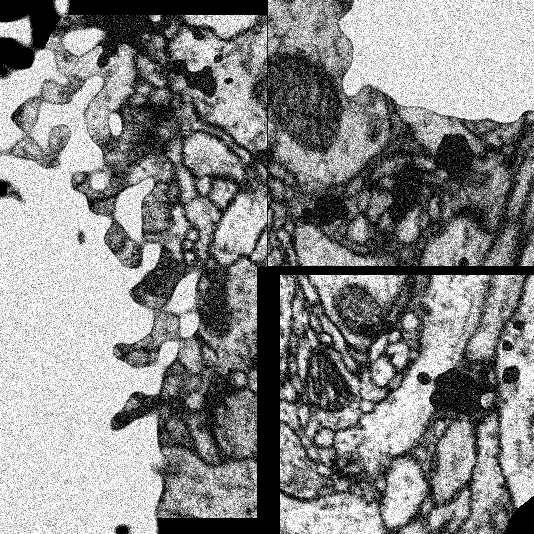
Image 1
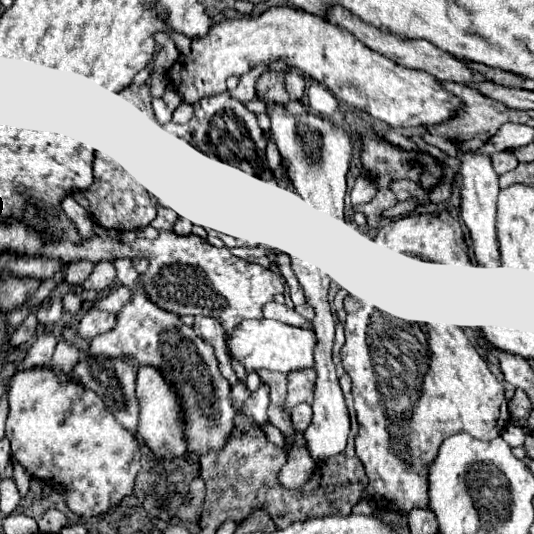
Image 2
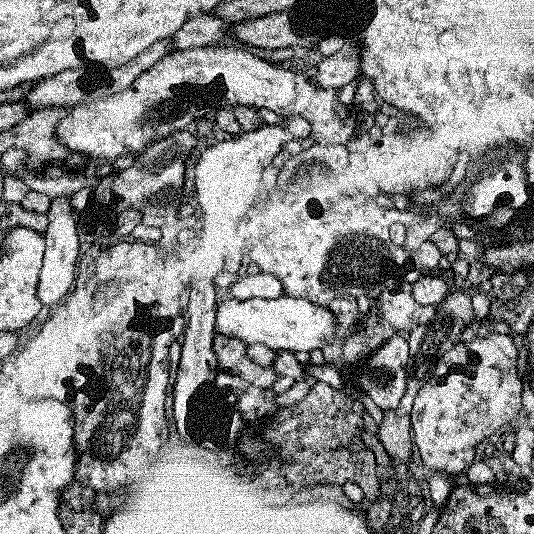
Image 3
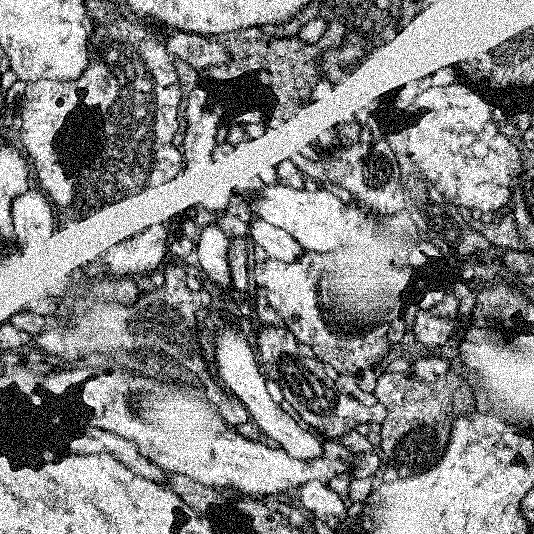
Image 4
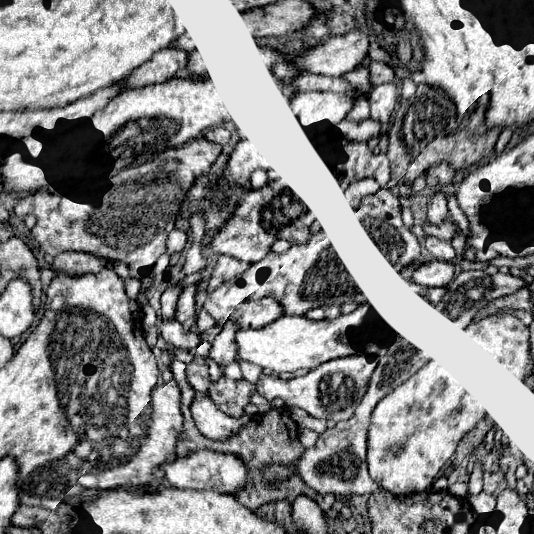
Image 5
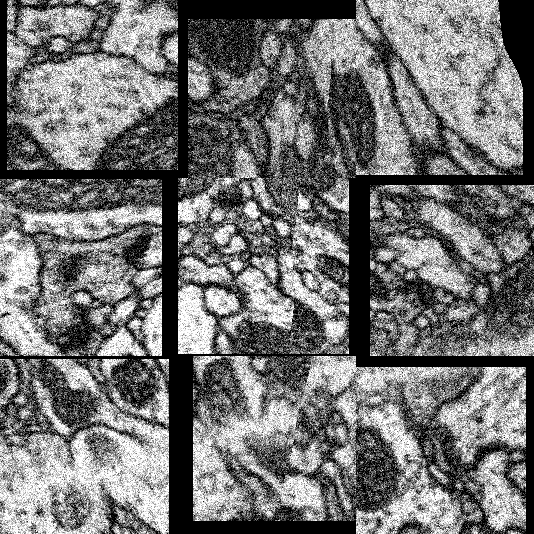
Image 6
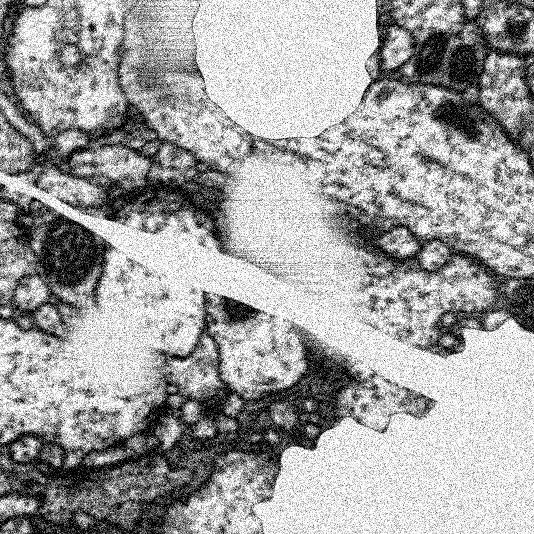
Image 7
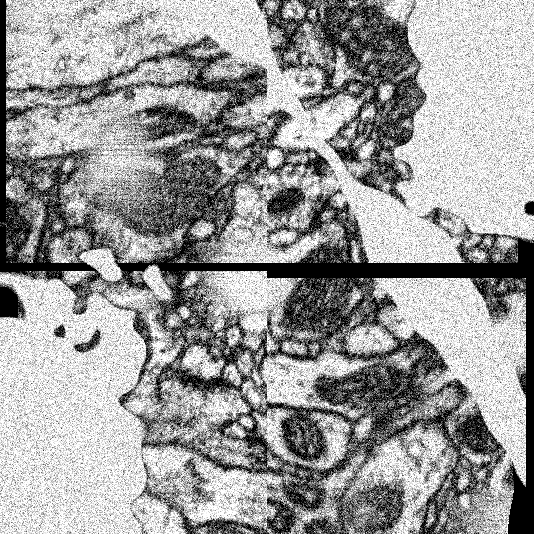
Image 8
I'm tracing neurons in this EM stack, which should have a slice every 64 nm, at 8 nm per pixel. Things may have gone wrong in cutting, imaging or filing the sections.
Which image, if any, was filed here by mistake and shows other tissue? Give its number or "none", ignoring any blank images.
7

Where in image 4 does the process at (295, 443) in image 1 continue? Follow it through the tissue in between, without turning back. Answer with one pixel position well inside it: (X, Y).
(414, 405)

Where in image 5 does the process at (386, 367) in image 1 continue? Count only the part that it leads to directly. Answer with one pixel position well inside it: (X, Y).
(220, 135)

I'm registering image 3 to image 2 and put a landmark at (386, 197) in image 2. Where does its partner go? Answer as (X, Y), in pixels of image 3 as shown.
(154, 216)

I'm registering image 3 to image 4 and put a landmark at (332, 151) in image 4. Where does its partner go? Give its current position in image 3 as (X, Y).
(339, 391)

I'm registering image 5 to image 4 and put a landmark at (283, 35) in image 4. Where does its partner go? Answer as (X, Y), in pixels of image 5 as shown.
(281, 497)

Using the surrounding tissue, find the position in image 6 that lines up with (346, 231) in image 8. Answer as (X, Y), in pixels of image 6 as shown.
(342, 332)

